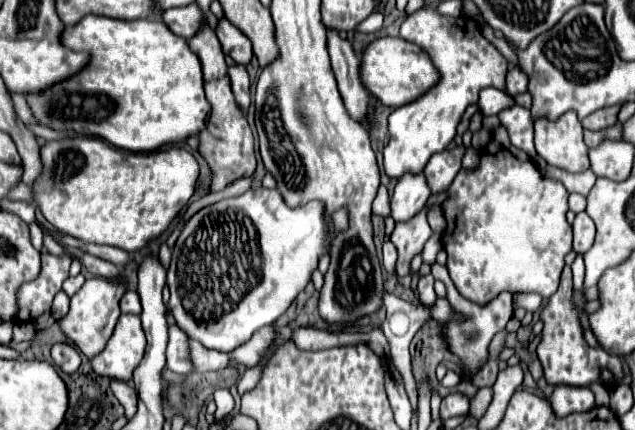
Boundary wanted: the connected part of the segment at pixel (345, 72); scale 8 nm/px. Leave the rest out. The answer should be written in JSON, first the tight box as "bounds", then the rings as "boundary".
{"bounds":[328,30,370,124],"boundary":[[[336,30],[328,32],[328,52],[348,114],[360,124],[366,122],[370,96],[358,80],[358,56],[354,54],[350,42],[342,40]]]}

